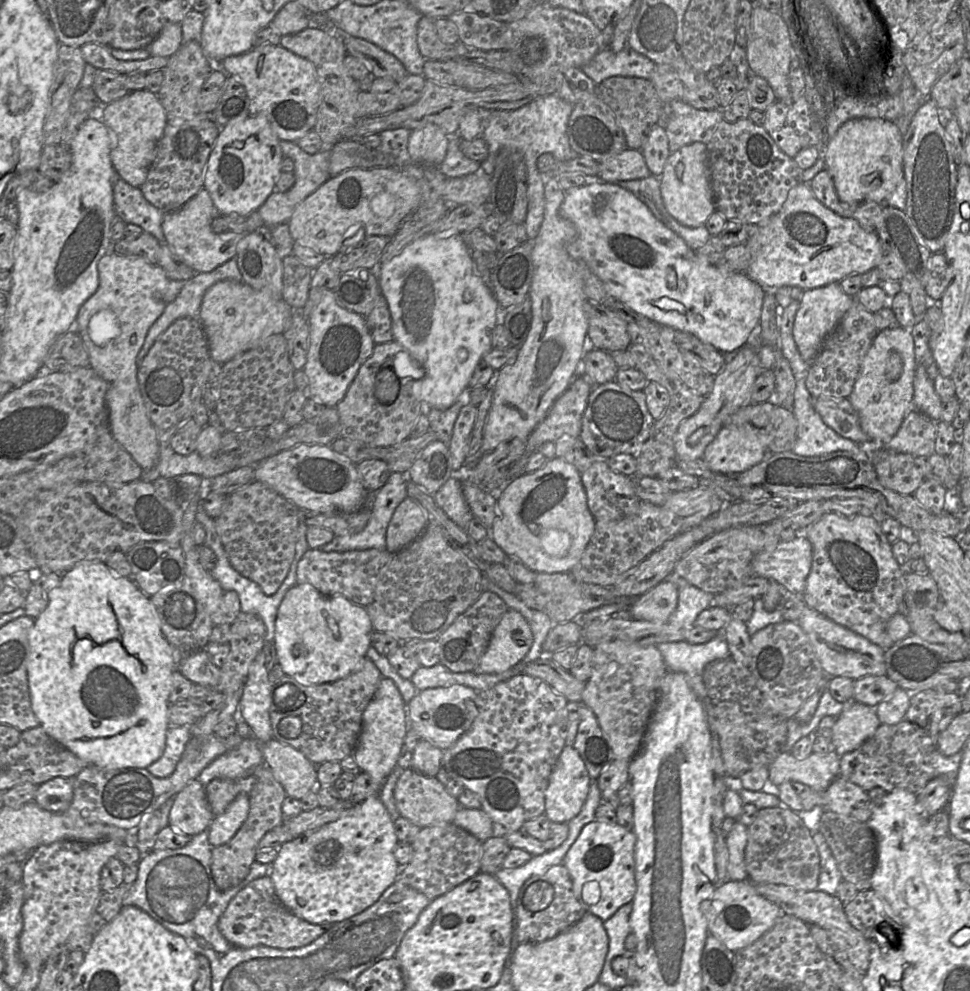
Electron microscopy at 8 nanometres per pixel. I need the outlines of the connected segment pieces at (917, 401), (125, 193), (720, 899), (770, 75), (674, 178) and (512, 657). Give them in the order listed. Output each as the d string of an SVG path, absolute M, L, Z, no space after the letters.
M916 366L913 380L913 408L927 415L933 421L940 419L942 402L932 381L923 366Z
M116 171L112 185L116 218L120 218L126 224L140 226L160 244L165 243L162 230L165 214L144 198L140 188L129 185L116 174Z
M748 879L745 881L727 880L715 888L710 901L708 932L733 952L758 940L783 914L776 904L761 896Z
M761 6L753 7L746 54L750 71L769 83L776 100L786 98L790 94L790 63L797 56L790 41L788 27L780 14Z
M693 142L669 155L660 177L660 190L667 211L687 227L704 225L716 211L710 180L706 144Z
M507 610L494 629L489 645L474 672L503 673L521 663L533 644L533 634L525 618Z

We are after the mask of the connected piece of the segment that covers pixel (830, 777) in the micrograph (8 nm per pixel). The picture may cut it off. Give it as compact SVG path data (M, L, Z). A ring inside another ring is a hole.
M782 751L767 768L768 781L776 786L796 781L812 789L827 789L840 777L840 757L835 751L823 755L812 752L806 759L797 760L789 751Z

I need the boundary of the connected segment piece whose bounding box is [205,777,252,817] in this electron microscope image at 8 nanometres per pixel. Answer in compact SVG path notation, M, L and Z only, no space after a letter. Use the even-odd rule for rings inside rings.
M215 778L206 787L206 796L215 817L222 815L231 802L241 793L249 794L252 778L246 782Z

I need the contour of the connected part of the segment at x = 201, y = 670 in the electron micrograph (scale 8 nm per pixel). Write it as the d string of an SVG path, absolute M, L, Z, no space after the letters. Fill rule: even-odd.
M205 649L185 658L177 670L192 683L203 686L215 687L221 677L220 668L213 664Z

